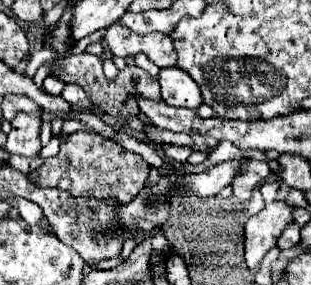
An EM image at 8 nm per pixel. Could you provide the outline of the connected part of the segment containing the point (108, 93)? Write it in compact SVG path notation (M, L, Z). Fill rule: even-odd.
M80 53L80 55L68 55L64 59L58 61L58 69L52 69L52 65L48 63L48 71L50 75L54 75L56 79L64 81L64 83L76 83L80 87L84 87L86 95L90 97L90 101L104 113L120 119L120 121L130 121L134 117L138 117L140 113L140 107L138 107L138 99L150 99L150 101L156 101L160 103L162 97L160 97L160 87L158 87L158 79L150 77L146 71L142 71L140 67L132 65L132 67L126 67L124 71L120 71L118 79L116 81L108 81L102 73L102 61L90 53Z

